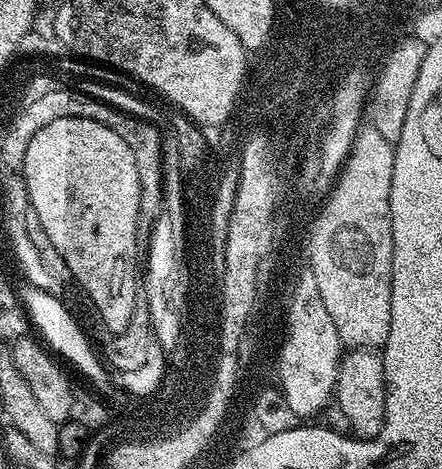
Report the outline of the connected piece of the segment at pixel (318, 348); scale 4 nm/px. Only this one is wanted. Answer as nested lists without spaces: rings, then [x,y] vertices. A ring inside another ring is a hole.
[[[305,278],[304,283],[301,284],[299,289],[296,289],[293,293],[293,298],[289,303],[289,319],[286,326],[283,328],[283,339],[280,341],[279,355],[281,357],[277,360],[277,372],[281,375],[281,381],[279,381],[279,387],[282,395],[284,396],[284,404],[286,409],[291,413],[294,412],[297,416],[317,416],[325,407],[330,407],[331,401],[335,396],[335,389],[337,387],[337,367],[341,364],[341,358],[343,355],[343,345],[339,334],[335,330],[335,322],[331,322],[331,314],[327,314],[327,306],[323,306],[323,298],[319,295],[319,286],[315,286],[311,279]]]

